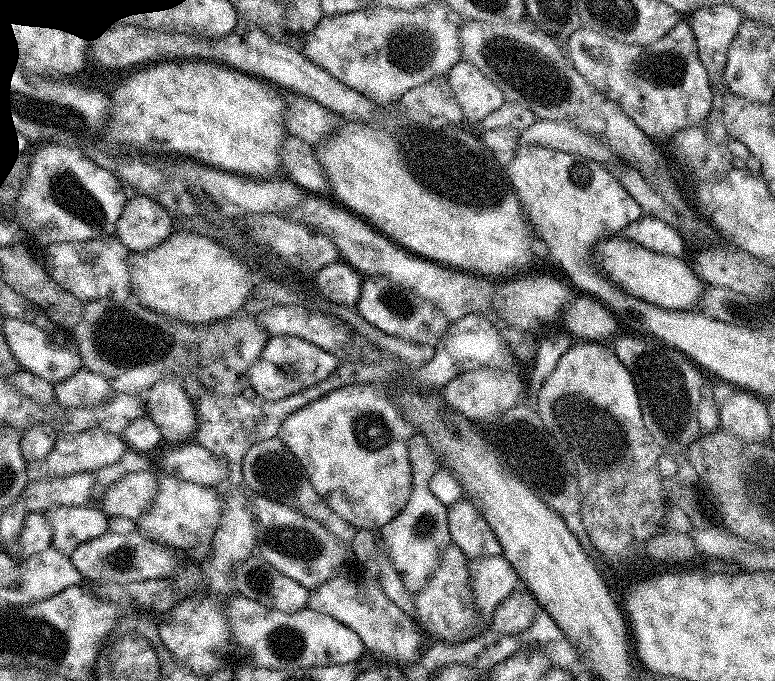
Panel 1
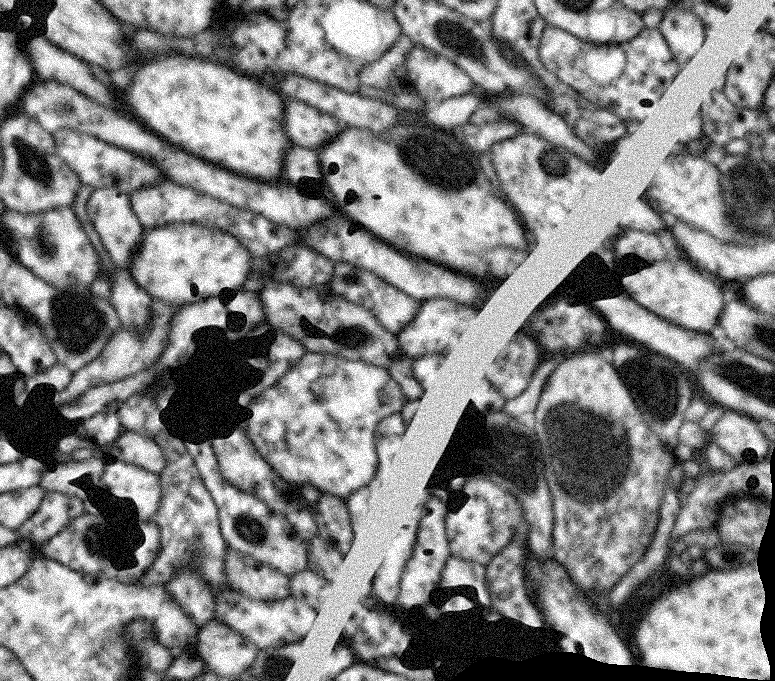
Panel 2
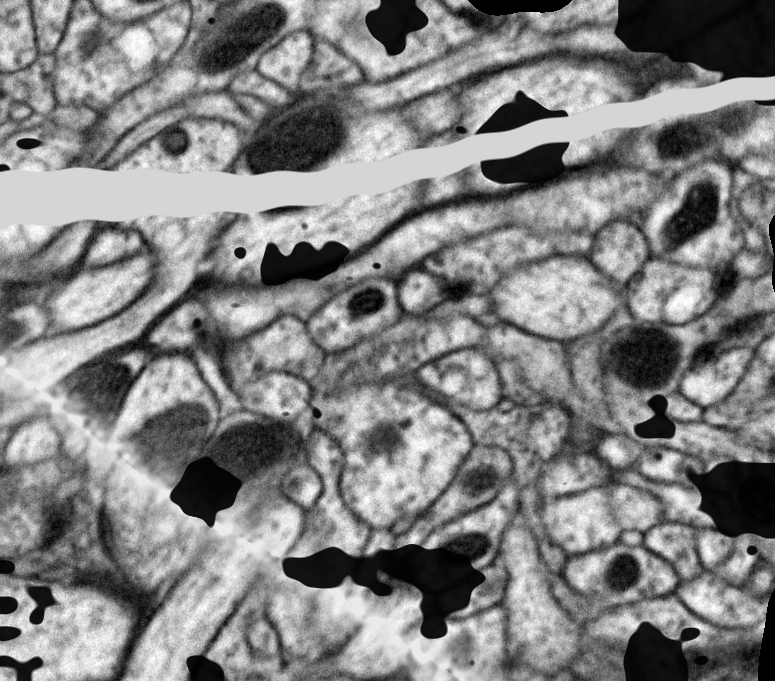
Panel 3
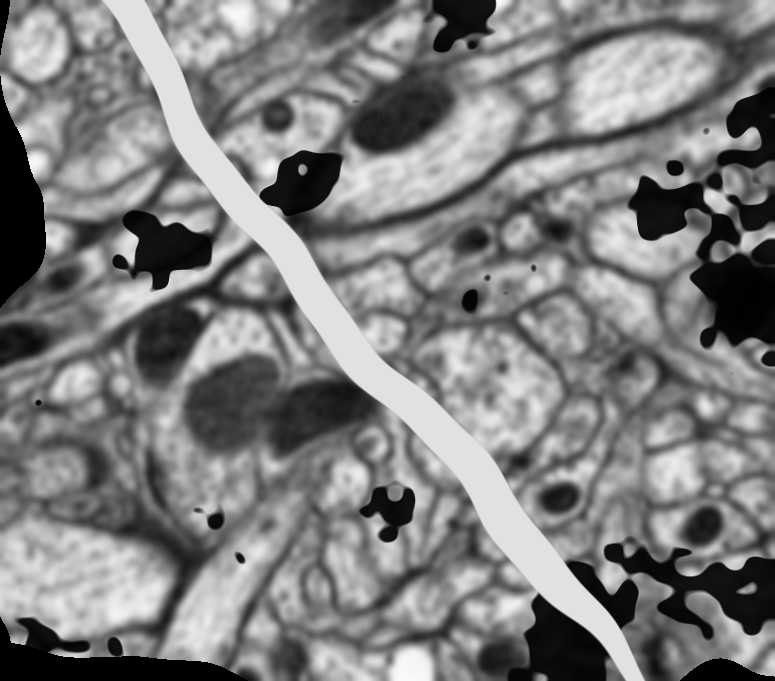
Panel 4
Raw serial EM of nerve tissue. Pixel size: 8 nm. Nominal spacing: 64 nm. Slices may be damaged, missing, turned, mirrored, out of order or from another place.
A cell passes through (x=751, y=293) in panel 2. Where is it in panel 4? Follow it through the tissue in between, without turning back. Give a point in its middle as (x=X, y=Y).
(x=52, y=237)

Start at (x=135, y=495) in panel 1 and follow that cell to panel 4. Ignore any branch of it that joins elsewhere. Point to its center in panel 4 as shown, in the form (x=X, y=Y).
(x=726, y=462)

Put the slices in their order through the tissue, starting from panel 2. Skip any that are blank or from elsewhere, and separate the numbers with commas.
2, 4, 3, 1

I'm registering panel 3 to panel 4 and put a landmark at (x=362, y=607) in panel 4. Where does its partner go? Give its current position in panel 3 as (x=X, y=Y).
(x=313, y=659)

